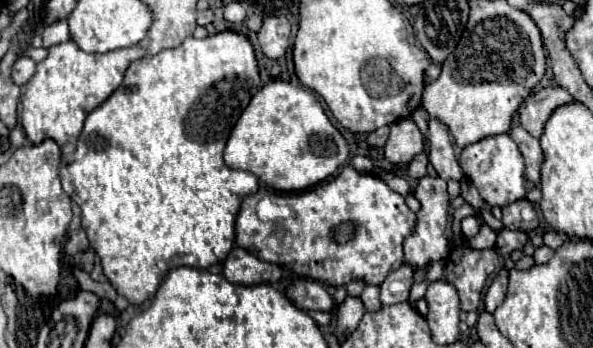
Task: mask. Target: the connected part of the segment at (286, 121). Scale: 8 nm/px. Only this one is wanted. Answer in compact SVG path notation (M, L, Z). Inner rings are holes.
M275 79L257 91L225 145L225 165L253 173L275 191L303 191L333 177L349 161L349 145L325 115L319 95Z

